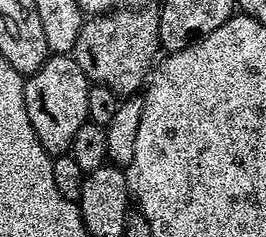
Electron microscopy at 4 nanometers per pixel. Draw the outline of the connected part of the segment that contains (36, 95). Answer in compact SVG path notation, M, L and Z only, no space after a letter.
M51 55L39 71L25 77L27 119L31 119L31 127L35 127L39 143L43 143L51 155L68 154L79 127L89 120L87 91L90 84L89 77L71 55Z

